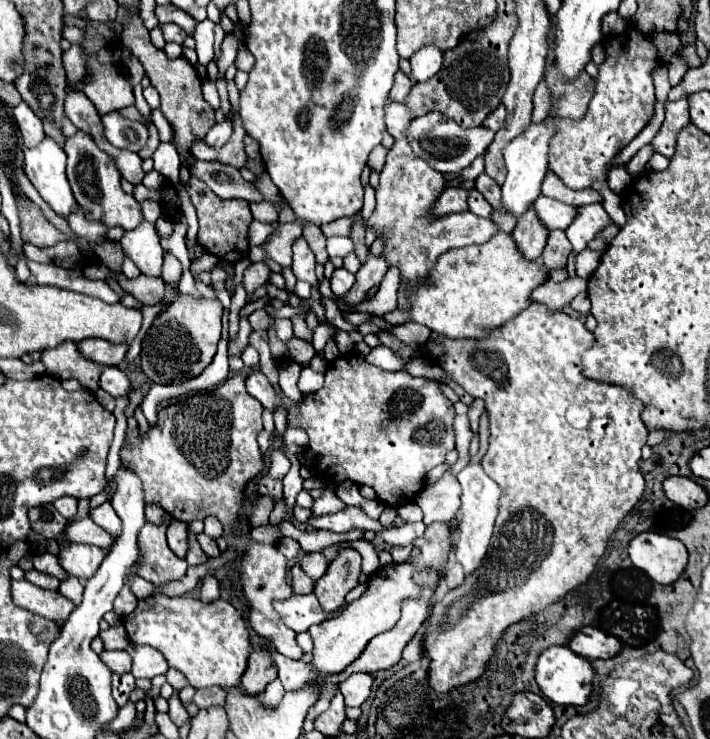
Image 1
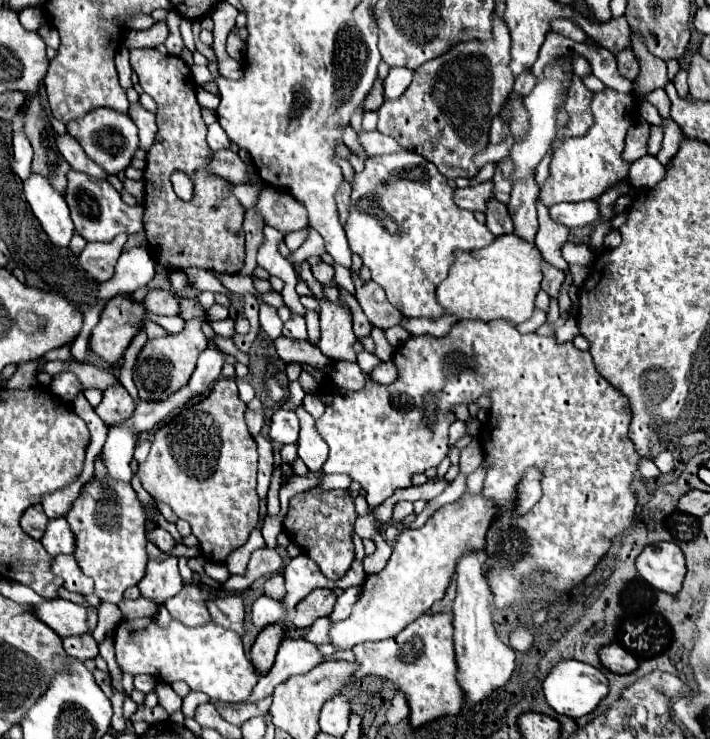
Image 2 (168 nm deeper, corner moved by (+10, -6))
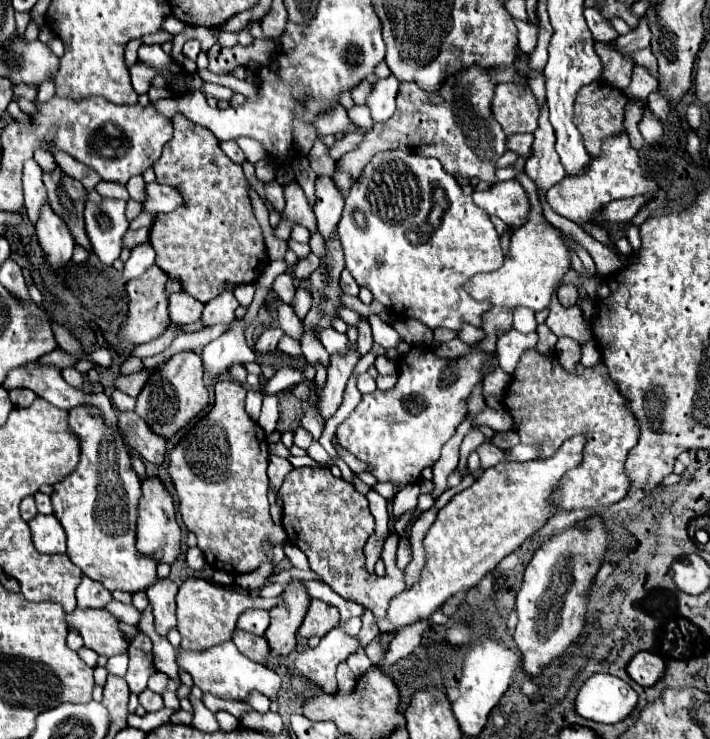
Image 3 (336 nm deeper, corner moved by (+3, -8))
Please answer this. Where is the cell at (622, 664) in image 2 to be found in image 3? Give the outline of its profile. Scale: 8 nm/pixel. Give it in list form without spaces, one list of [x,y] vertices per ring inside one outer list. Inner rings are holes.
[[[639,652],[629,664],[627,674],[641,686],[653,686],[665,674],[665,662],[653,652]]]

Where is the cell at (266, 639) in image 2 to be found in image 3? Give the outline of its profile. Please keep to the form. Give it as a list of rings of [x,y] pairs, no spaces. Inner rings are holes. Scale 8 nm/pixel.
[[[291,580],[281,598],[283,602],[269,610],[271,624],[265,632],[265,638],[269,640],[269,646],[275,654],[289,654],[291,650],[295,650],[297,628],[307,614],[311,598],[301,580]]]

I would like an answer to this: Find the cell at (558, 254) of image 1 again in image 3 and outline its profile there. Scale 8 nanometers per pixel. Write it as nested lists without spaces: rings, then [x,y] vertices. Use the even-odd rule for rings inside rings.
[[[559,290],[559,292],[557,292],[557,298],[559,298],[561,306],[569,308],[569,306],[575,306],[575,304],[577,304],[579,292],[577,292],[577,290]]]

